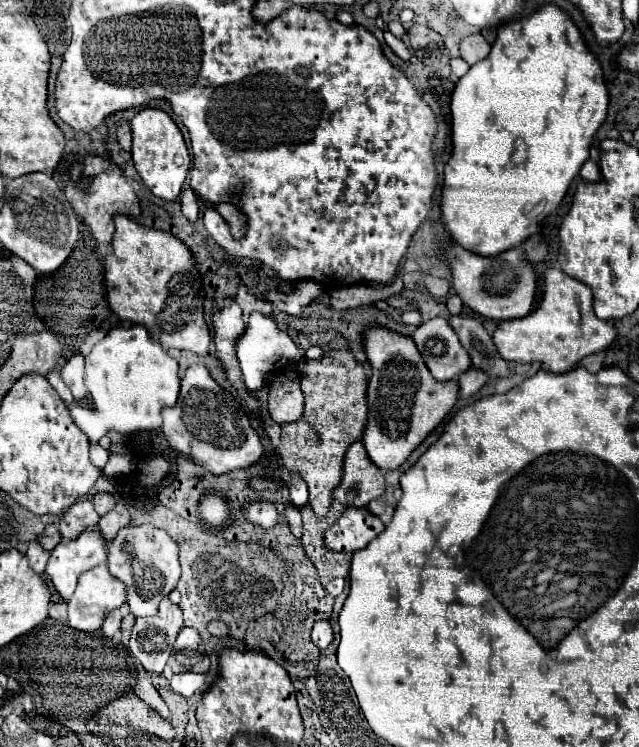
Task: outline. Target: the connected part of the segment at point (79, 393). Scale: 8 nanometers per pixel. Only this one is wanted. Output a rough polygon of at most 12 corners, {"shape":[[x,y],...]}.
{"shape":[[84,358],[66,360],[60,370],[76,400],[88,396],[84,386]]}

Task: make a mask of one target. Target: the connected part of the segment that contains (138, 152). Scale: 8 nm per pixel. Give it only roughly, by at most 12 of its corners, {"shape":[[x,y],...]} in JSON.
{"shape":[[142,108],[130,122],[144,184],[176,200],[190,156],[174,120]]}

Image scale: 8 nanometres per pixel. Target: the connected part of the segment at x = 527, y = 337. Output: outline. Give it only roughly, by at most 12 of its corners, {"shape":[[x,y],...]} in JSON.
{"shape":[[544,272],[538,308],[498,322],[504,360],[562,374],[616,338],[596,318],[590,288]]}

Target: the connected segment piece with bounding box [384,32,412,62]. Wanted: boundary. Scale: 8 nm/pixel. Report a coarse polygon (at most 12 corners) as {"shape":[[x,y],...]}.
{"shape":[[384,32],[386,44],[406,62],[410,60],[410,50],[400,38]]}

